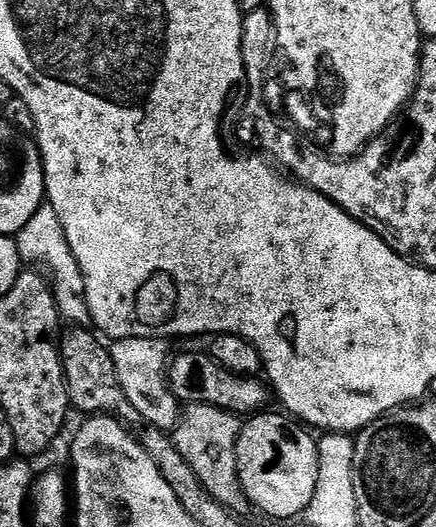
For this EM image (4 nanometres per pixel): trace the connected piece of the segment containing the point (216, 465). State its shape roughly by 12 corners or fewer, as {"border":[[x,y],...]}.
{"border":[[186,406],[172,432],[211,497],[246,506],[238,416]]}

